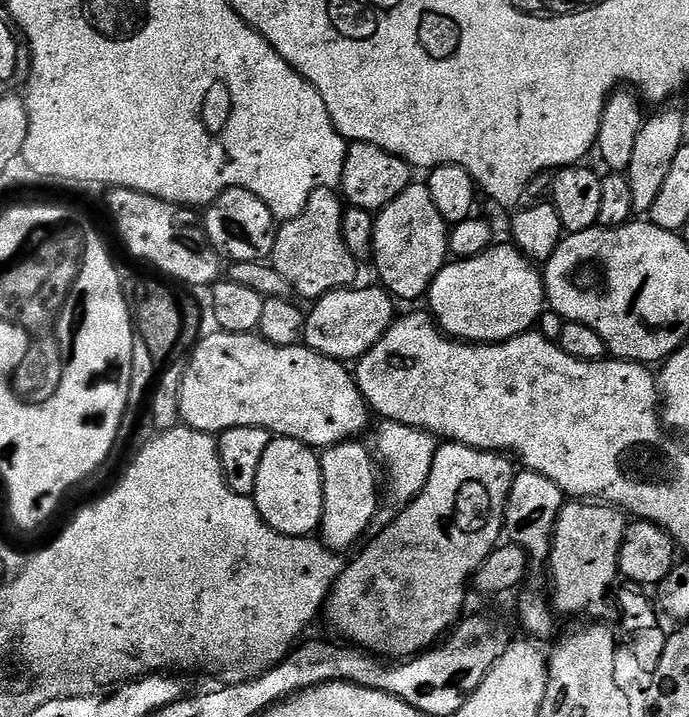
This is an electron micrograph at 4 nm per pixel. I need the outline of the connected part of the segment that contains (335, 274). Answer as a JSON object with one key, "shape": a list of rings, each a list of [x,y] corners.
{"shape":[[[335,188],[314,190],[310,202],[298,214],[298,218],[283,221],[277,227],[274,250],[270,263],[286,282],[290,282],[297,297],[305,296],[308,302],[315,302],[328,292],[355,285],[358,262],[346,250],[342,238],[342,214],[346,207],[341,193]]]}

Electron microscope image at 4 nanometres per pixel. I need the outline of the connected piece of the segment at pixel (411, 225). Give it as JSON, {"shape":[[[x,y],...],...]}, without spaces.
{"shape":[[[414,182],[402,190],[402,194],[376,216],[372,260],[380,275],[379,283],[400,302],[427,297],[428,287],[450,260],[449,231],[450,225],[438,214],[434,198],[430,198],[427,183]]]}

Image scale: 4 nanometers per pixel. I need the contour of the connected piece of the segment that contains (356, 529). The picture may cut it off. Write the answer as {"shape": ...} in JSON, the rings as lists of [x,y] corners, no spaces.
{"shape":[[[353,438],[351,440],[344,440],[340,444],[334,445],[333,448],[325,448],[319,453],[320,465],[322,466],[322,518],[320,519],[320,527],[318,529],[319,539],[325,546],[331,548],[333,552],[340,554],[343,553],[343,548],[348,548],[351,544],[356,544],[360,540],[360,535],[367,530],[368,527],[373,527],[374,521],[376,519],[376,513],[378,511],[378,505],[376,505],[376,468],[372,465],[373,453],[370,451],[368,453],[368,448],[359,439]]]}

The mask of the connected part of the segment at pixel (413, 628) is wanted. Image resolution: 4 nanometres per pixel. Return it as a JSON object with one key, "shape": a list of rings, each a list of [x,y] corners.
{"shape":[[[441,443],[434,454],[434,466],[430,466],[430,478],[426,478],[424,489],[411,502],[403,505],[393,515],[391,522],[379,529],[380,533],[369,542],[368,549],[353,564],[349,563],[345,567],[336,579],[336,585],[328,593],[326,616],[328,612],[329,622],[345,636],[343,639],[363,648],[365,652],[369,652],[377,658],[383,658],[388,662],[403,662],[411,660],[412,657],[420,655],[421,652],[428,651],[441,637],[451,632],[461,617],[465,615],[464,599],[468,596],[468,588],[470,592],[470,581],[482,566],[482,562],[486,562],[489,554],[501,543],[504,532],[504,511],[506,510],[506,502],[510,498],[510,490],[517,471],[517,465],[505,453],[483,452],[465,444]]]}

